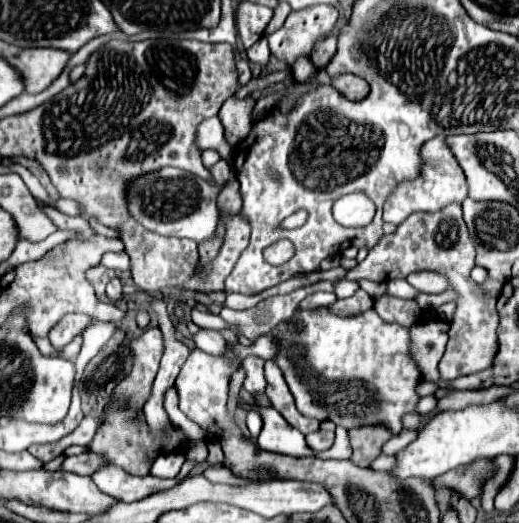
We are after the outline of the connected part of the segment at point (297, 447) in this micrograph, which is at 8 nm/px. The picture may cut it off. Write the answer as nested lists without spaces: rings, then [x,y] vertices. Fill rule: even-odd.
[[[252,406],[254,410],[260,410],[264,418],[264,430],[256,438],[258,446],[276,454],[286,454],[286,456],[316,456],[320,452],[314,452],[308,448],[304,434],[296,428],[292,428],[274,408],[262,410]]]

